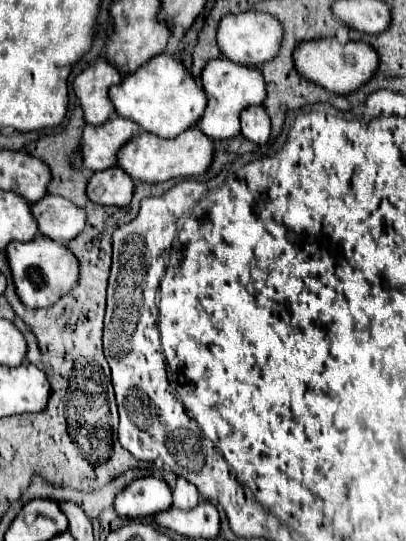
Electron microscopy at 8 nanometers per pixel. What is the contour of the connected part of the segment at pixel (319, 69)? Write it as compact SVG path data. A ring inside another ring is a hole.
M335 37L321 39L321 41L305 41L305 45L297 49L295 61L297 61L297 69L301 69L305 77L313 77L313 81L319 81L319 85L325 85L331 93L337 93L337 95L355 93L379 69L379 55L369 43L349 41L347 45L341 45Z

